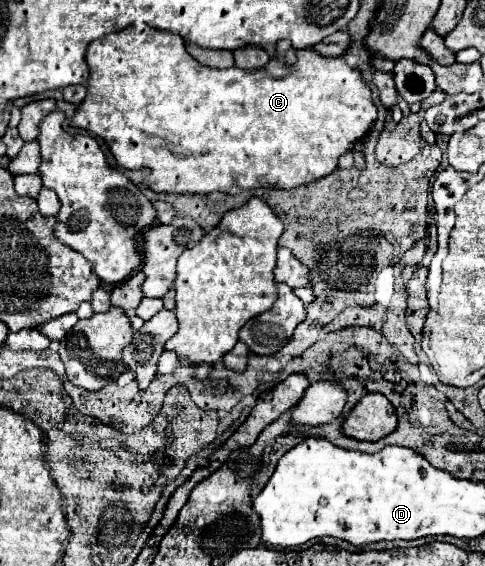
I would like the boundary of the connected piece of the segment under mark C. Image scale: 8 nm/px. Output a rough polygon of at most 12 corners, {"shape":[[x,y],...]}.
{"shape":[[88,46],[72,126],[166,194],[294,188],[376,120],[344,56]]}

